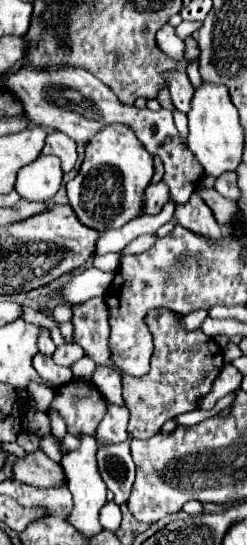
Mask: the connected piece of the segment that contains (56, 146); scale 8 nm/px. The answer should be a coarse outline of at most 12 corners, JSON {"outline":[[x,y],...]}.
{"outline":[[61,131],[45,139],[43,155],[61,159],[63,173],[75,167],[75,141]]}

